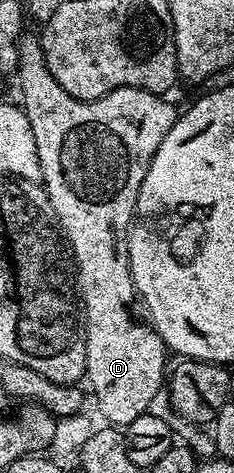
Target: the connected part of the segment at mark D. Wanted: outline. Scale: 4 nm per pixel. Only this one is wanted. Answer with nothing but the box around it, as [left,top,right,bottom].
[17,33,177,429]

